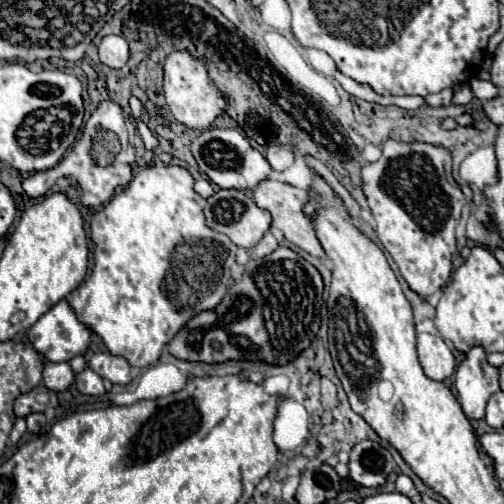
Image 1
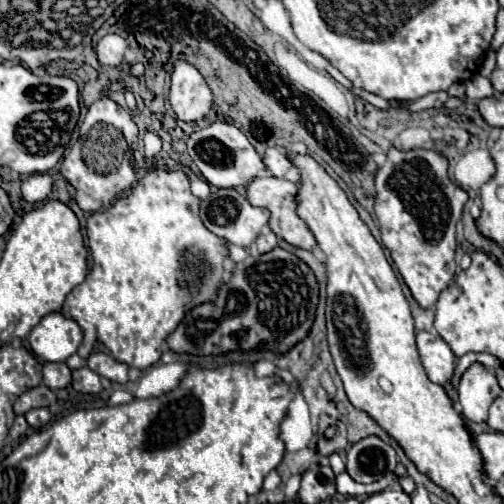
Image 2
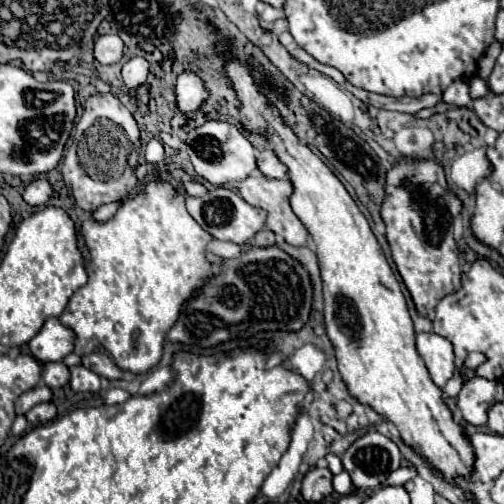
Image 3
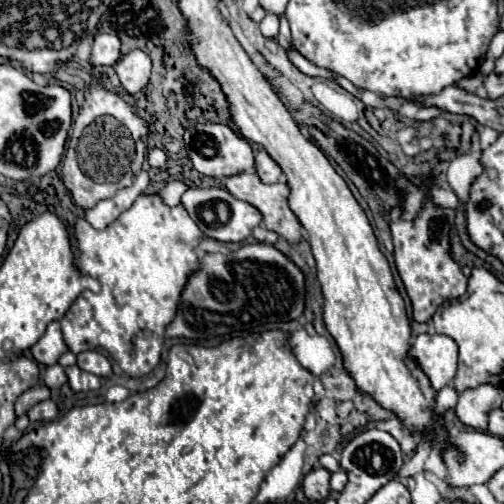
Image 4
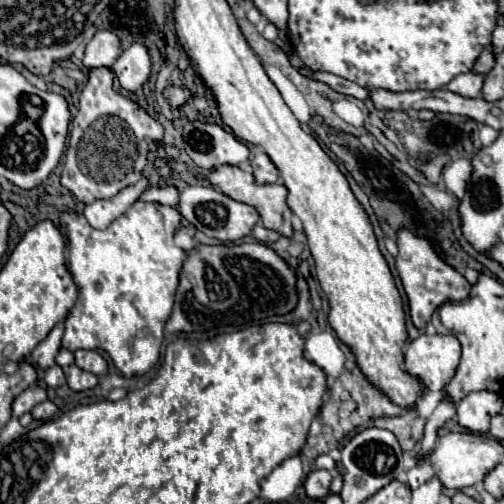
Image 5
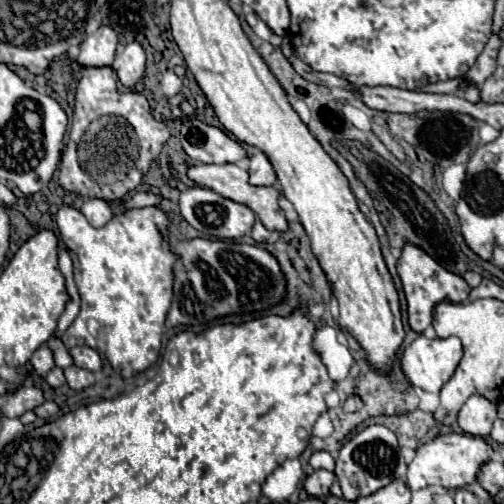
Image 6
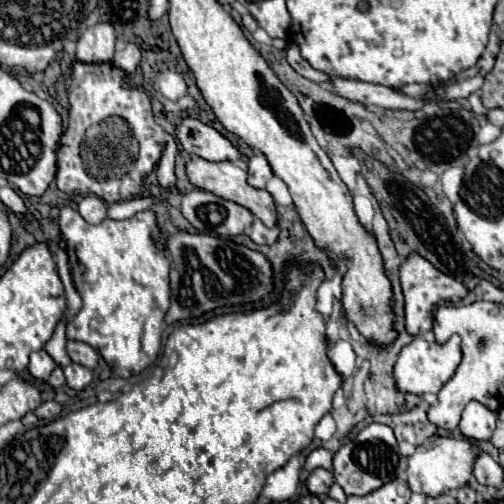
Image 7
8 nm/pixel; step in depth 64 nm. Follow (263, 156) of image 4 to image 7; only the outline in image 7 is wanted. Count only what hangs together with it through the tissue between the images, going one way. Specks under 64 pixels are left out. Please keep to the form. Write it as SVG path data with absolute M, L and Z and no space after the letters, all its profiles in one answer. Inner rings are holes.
M254 154L248 160L248 184L254 188L264 188L266 182L272 178L272 170L268 166L268 160L264 158L264 154Z

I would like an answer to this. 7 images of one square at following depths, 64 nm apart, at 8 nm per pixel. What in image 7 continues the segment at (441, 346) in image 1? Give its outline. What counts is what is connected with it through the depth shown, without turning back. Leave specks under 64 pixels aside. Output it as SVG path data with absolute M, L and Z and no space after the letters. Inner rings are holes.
M416 336L408 346L404 346L398 354L398 360L394 364L394 382L396 388L400 392L408 392L408 394L426 394L432 392L436 394L456 372L458 364L462 360L462 352L460 352L460 338L452 336L448 340L448 344L440 346L436 342L426 342L422 336Z

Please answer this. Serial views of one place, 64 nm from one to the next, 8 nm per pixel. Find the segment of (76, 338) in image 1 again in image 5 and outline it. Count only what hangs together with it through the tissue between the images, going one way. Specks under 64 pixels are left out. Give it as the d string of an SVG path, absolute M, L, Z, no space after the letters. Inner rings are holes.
M58 322L52 328L52 332L34 348L34 352L32 352L32 364L34 366L40 366L42 370L54 366L54 358L56 358L56 352L60 348L62 334L64 334L64 322Z

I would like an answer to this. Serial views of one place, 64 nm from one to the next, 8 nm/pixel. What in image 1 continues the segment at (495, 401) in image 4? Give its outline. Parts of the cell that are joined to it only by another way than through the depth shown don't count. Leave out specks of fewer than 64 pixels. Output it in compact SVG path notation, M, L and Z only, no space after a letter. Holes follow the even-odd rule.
M472 348L458 366L456 390L464 414L472 420L482 420L488 398L500 390L498 368L486 364L486 352L482 348Z

